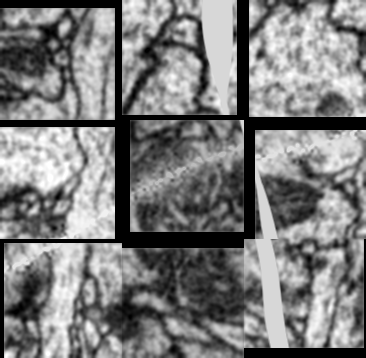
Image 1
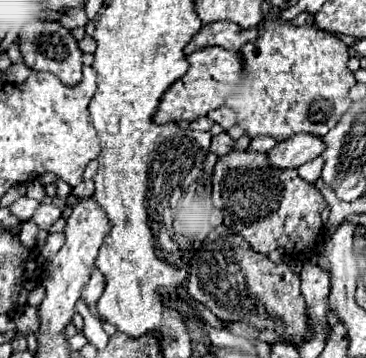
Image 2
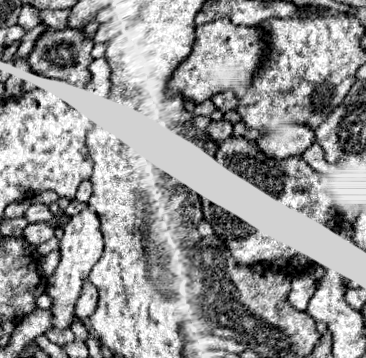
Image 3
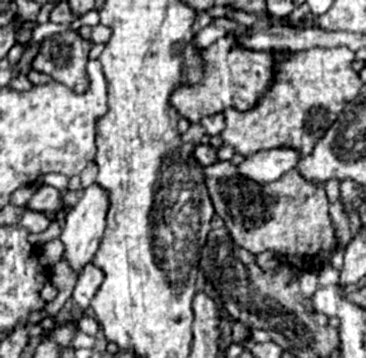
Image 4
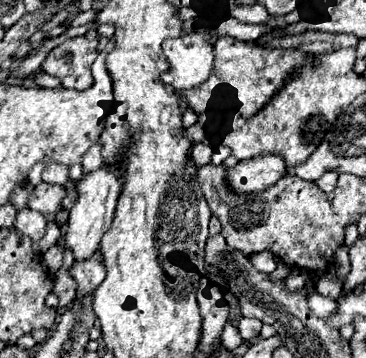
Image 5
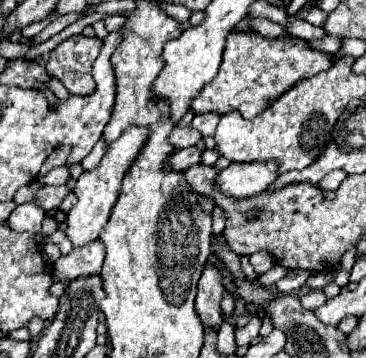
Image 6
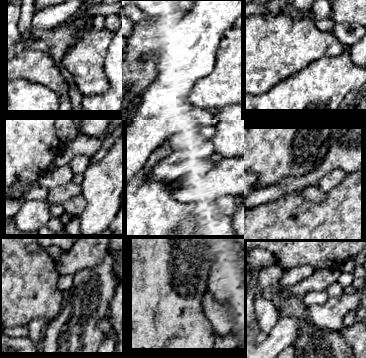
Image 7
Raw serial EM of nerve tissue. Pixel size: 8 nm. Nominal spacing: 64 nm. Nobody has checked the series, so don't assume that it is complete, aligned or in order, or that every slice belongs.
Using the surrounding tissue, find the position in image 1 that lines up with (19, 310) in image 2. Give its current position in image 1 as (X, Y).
(26, 311)

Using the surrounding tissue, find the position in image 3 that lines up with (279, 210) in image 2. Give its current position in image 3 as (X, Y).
(287, 194)

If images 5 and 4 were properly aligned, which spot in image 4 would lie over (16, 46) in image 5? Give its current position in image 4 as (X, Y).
(9, 42)

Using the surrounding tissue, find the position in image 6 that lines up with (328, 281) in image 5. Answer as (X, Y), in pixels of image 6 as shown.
(325, 279)

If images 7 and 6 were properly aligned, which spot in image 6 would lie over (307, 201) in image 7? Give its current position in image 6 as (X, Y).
(314, 197)

